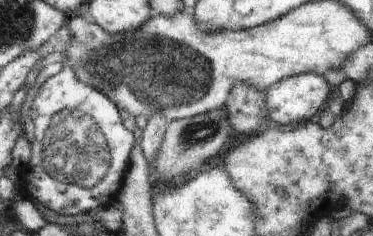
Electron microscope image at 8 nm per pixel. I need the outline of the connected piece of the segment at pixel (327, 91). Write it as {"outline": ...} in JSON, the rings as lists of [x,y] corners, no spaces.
{"outline":[[[299,74],[282,79],[263,91],[266,106],[268,107],[268,117],[273,125],[287,127],[287,125],[301,124],[311,119],[315,113],[319,115],[326,107],[329,97],[336,89],[329,85],[323,76],[319,74]]]}

